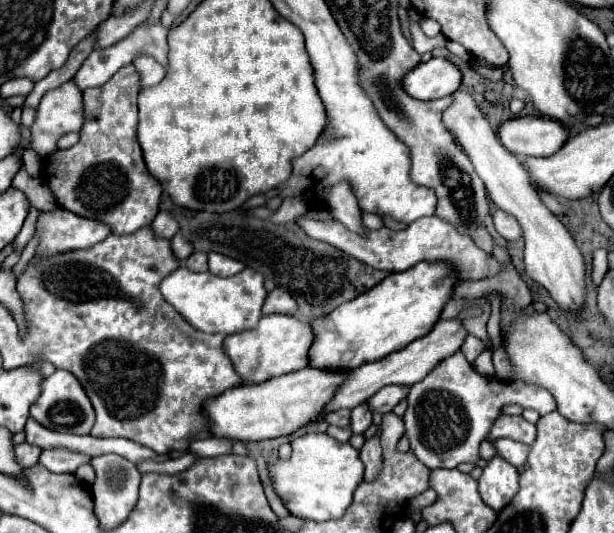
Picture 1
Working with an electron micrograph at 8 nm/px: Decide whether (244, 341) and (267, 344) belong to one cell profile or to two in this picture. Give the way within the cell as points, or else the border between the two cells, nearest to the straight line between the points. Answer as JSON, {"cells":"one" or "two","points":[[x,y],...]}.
{"cells":"one","points":[[266,342]]}

